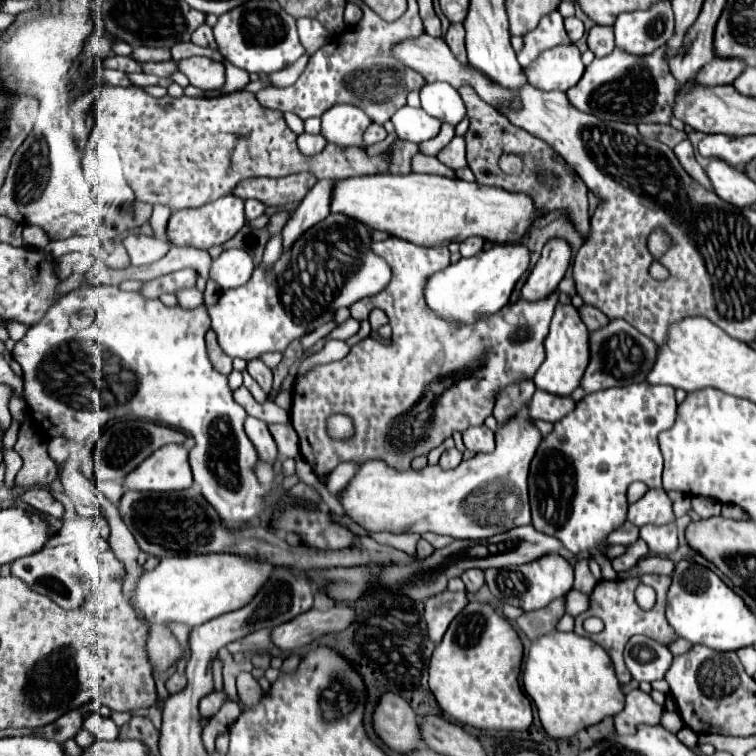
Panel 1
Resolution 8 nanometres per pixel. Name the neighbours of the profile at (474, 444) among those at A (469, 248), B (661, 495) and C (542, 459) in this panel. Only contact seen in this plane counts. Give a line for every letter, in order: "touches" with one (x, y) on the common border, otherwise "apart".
A: apart
B: apart
C: apart

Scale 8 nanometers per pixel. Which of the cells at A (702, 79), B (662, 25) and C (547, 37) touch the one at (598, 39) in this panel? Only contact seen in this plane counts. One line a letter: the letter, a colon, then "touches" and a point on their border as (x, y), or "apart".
A: apart
B: touches (613, 37)
C: apart

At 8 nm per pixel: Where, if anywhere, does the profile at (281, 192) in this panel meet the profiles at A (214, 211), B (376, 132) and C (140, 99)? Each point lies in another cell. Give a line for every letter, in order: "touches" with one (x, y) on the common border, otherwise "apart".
A: touches (238, 196)
B: apart
C: touches (275, 177)

